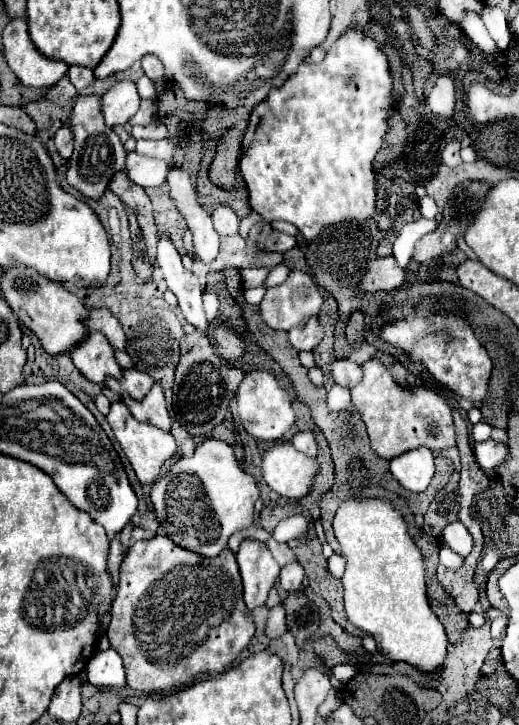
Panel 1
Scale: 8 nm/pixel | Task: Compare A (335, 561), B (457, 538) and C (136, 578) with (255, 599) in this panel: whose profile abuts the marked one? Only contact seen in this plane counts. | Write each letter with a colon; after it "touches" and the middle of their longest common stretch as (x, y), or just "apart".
A: apart
B: apart
C: touches (242, 583)

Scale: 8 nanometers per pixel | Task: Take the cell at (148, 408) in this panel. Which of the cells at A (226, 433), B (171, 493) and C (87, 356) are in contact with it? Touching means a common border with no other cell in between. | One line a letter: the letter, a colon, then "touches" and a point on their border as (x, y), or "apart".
A: apart
B: apart
C: apart

